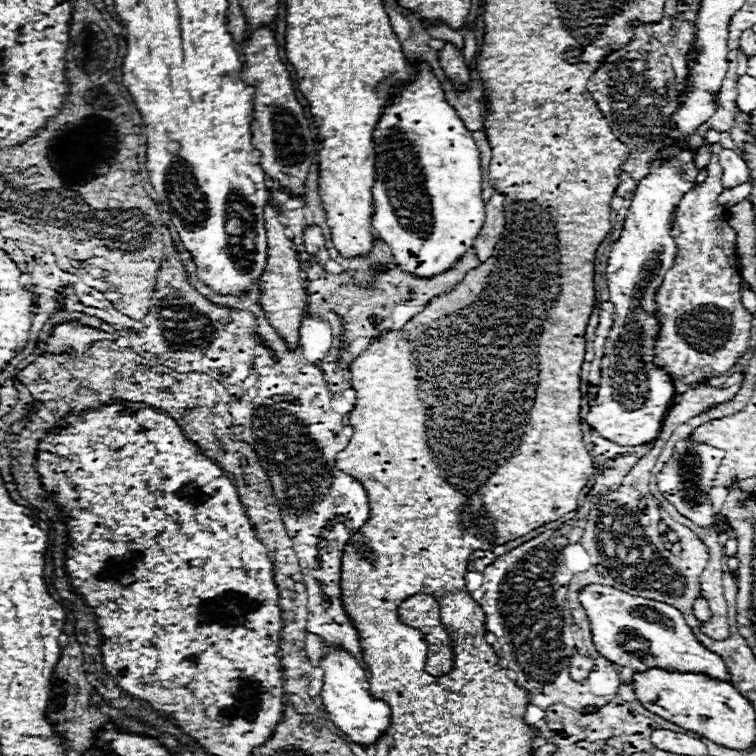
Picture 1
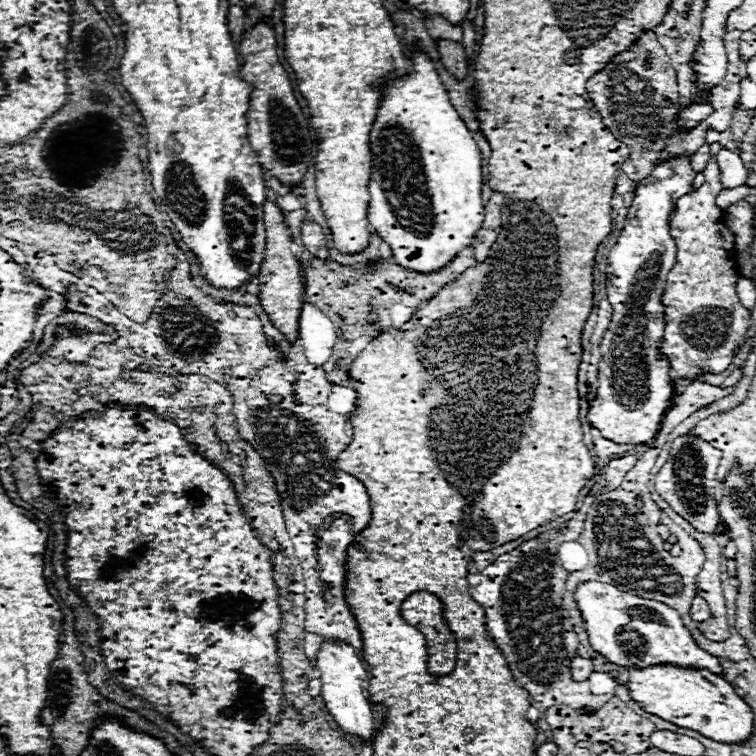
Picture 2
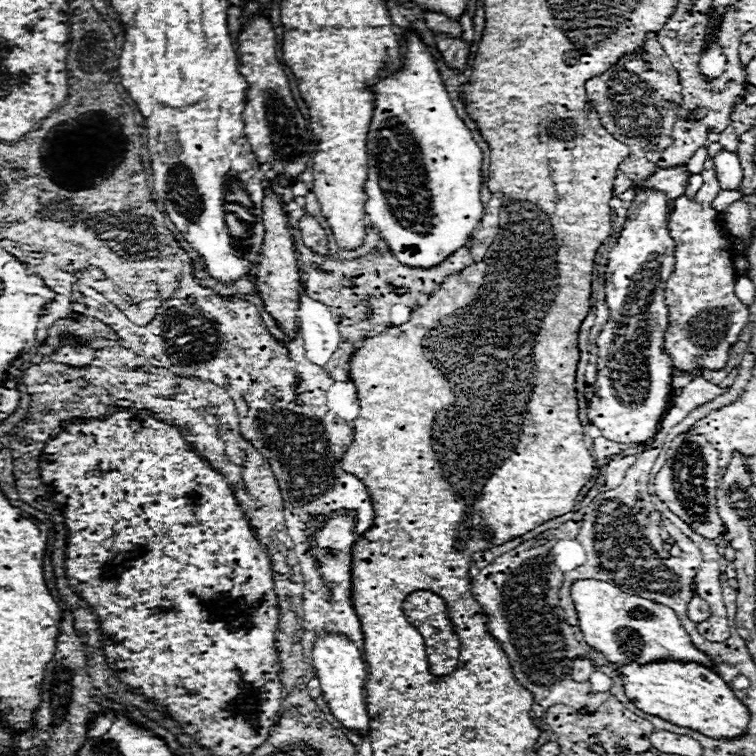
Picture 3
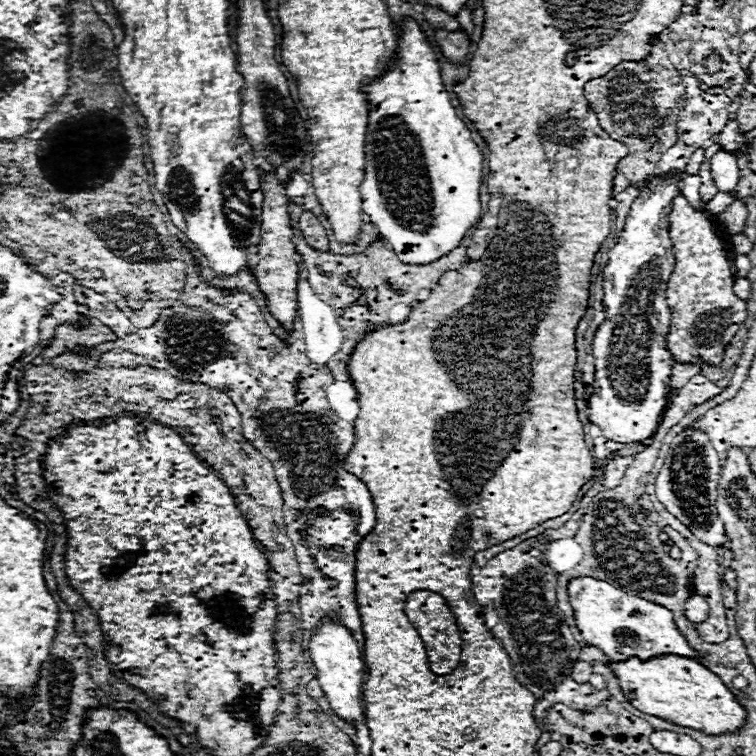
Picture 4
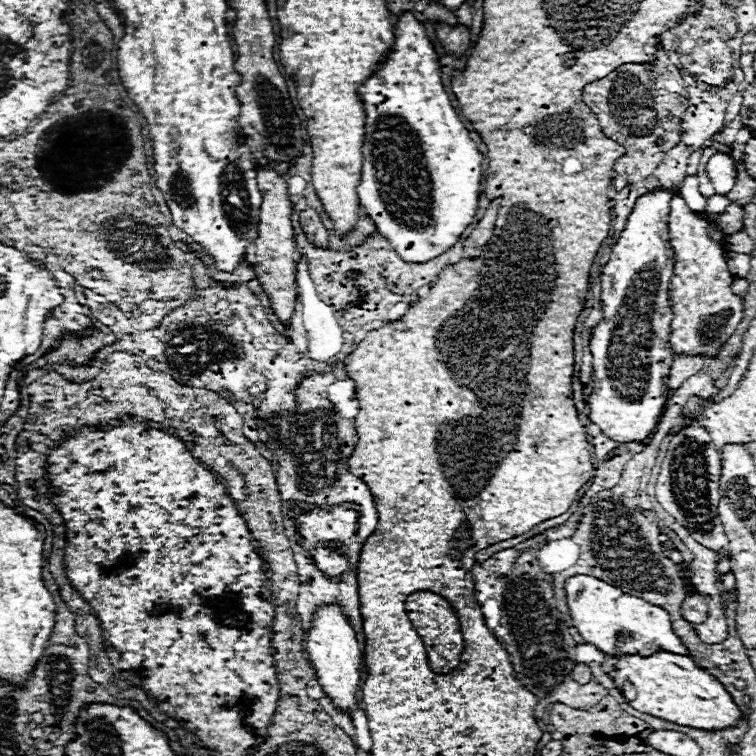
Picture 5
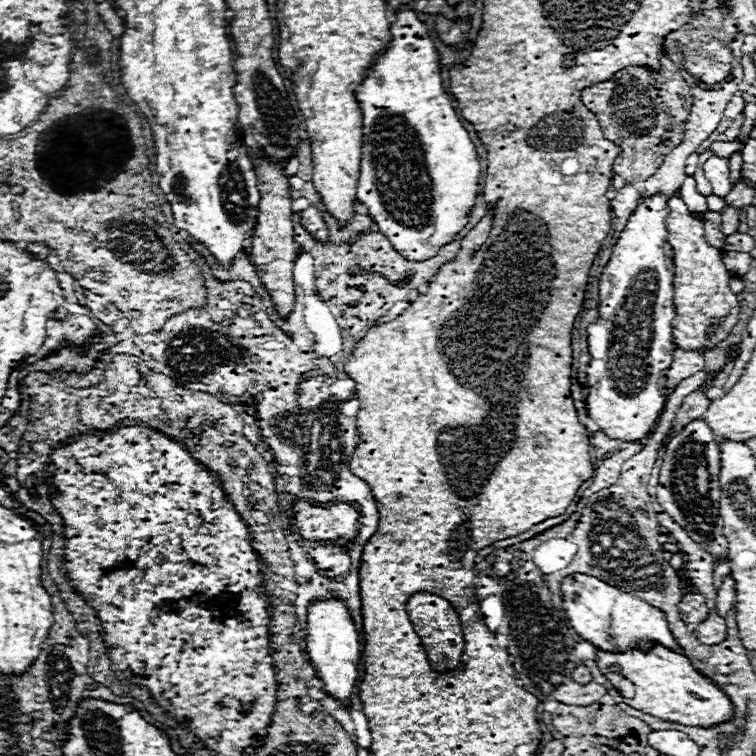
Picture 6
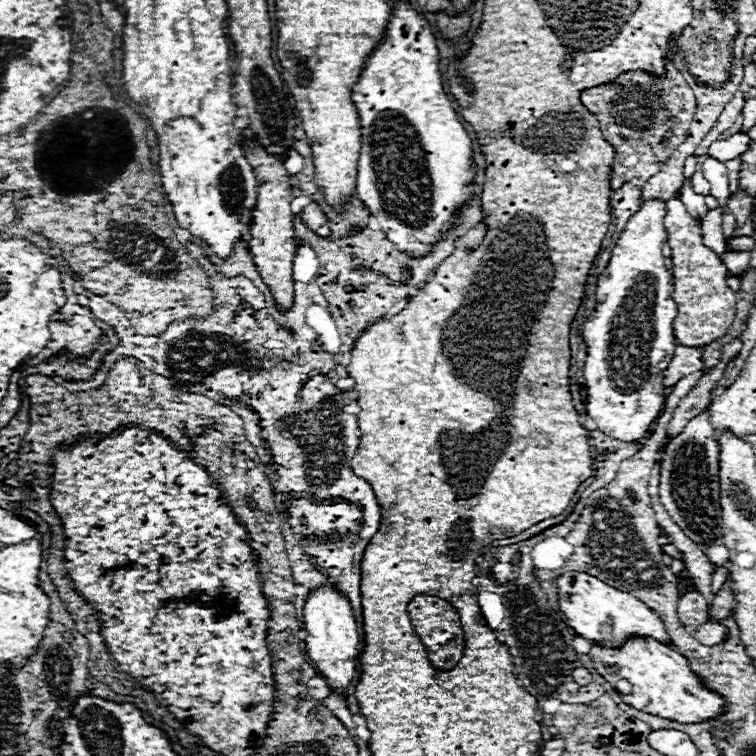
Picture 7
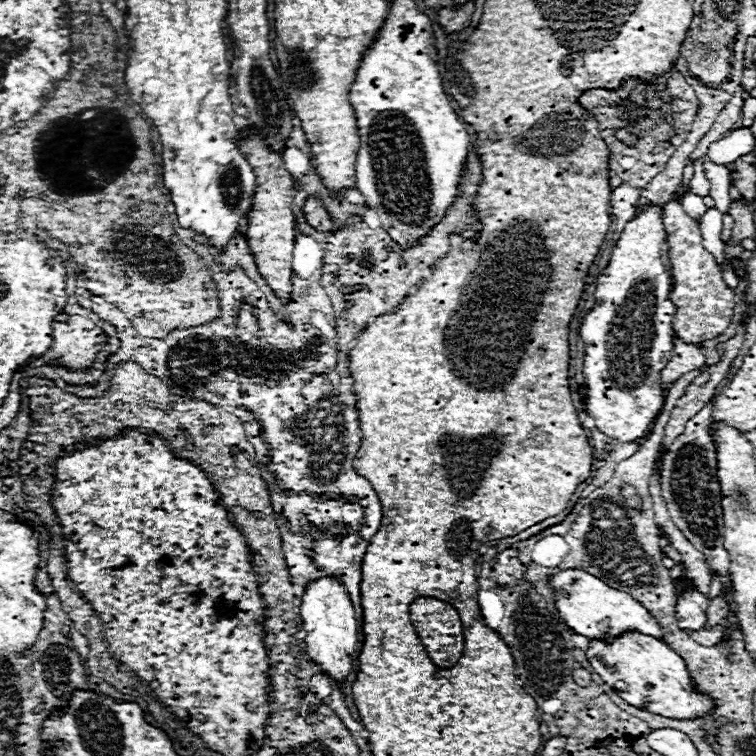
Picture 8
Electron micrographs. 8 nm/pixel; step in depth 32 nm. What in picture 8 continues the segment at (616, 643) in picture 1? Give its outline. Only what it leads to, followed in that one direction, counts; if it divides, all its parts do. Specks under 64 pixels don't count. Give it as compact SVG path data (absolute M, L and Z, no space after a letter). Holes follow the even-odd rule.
M564 570L550 578L552 588L556 590L556 608L564 622L576 632L586 638L604 638L612 640L614 636L620 636L622 632L646 632L646 636L658 636L658 640L664 640L662 626L654 616L630 594L620 592L616 588L610 588L600 578L582 572L582 570Z

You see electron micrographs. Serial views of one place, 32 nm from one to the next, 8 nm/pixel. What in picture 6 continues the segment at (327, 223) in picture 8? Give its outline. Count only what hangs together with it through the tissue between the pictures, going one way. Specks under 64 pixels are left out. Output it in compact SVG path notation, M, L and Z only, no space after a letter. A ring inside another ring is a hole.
M308 206L306 210L300 212L300 224L310 232L310 236L318 242L326 242L330 232L322 220L322 214L314 208L314 206Z

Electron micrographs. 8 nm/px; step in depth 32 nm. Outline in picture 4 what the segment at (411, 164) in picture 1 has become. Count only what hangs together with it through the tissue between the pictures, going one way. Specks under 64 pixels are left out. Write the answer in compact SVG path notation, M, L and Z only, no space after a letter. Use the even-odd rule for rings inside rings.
M406 20L404 26L400 26L400 42L398 42L398 62L378 80L374 80L372 84L368 84L364 88L364 92L370 98L370 122L368 122L368 132L366 132L366 178L362 182L362 198L364 198L364 214L368 216L368 220L378 228L380 236L390 244L390 248L396 252L398 260L406 262L406 264L430 264L436 262L440 256L446 256L450 250L458 248L466 236L466 232L478 224L480 214L482 214L482 204L480 204L480 186L482 186L482 152L476 146L476 142L470 136L470 130L464 126L464 122L458 118L450 96L442 84L440 78L440 68L436 62L436 56L430 48L430 44L426 42L422 30L418 28L418 24L414 20Z

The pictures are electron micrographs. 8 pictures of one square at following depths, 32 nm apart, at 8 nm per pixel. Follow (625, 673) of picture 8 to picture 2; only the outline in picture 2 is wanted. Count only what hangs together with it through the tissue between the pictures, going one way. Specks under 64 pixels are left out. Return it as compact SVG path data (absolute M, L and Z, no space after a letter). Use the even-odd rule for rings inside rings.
M648 666L644 670L632 668L628 678L632 698L650 714L660 716L680 728L694 730L710 740L722 744L740 744L754 734L754 712L736 694L736 690L722 678L708 670L682 670L676 666Z

